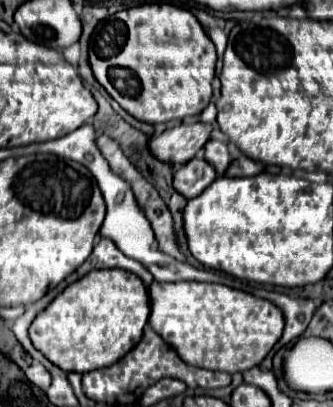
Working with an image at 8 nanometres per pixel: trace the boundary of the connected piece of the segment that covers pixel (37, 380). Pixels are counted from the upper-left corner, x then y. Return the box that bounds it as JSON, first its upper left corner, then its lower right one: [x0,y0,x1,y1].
[26,365,50,391]

